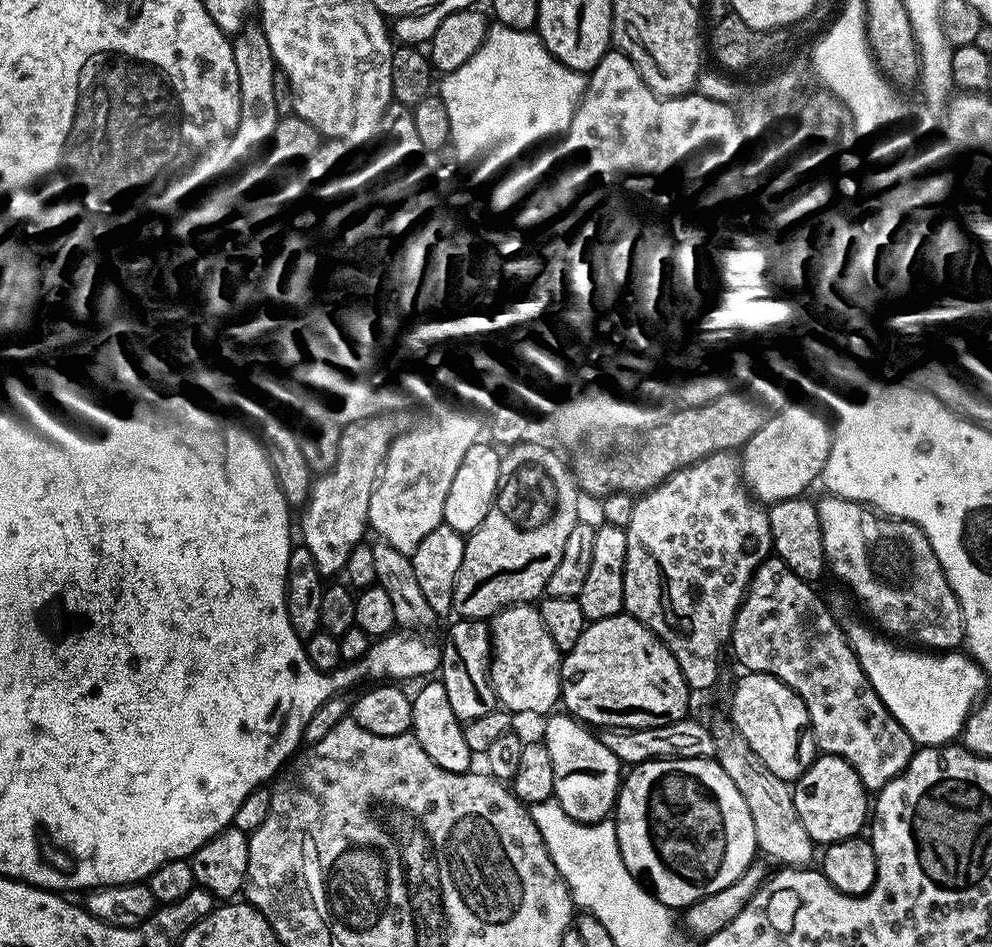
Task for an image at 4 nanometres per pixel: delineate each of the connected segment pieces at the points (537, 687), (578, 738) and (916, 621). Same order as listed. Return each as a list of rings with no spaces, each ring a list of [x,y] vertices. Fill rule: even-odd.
[[[511,604],[509,608],[503,608],[502,611],[491,617],[490,639],[492,641],[492,655],[488,677],[491,680],[497,701],[513,714],[519,714],[519,712],[551,713],[555,709],[552,707],[555,704],[559,705],[562,700],[560,695],[562,653],[558,650],[558,646],[554,646],[554,638],[550,638],[550,634],[547,633],[546,626],[540,617],[539,607],[532,604]]]
[[[571,714],[547,717],[542,742],[550,754],[550,766],[554,766],[553,797],[574,818],[583,824],[597,824],[613,815],[616,798],[620,795],[622,765],[606,746],[602,746],[599,735]]]
[[[824,494],[818,500],[816,513],[820,519],[827,571],[833,572],[856,595],[857,602],[868,611],[867,619],[881,633],[904,642],[917,640],[920,643],[917,645],[928,650],[956,650],[964,644],[964,615],[960,603],[926,534],[922,534],[917,524],[893,520],[867,504],[831,494]]]

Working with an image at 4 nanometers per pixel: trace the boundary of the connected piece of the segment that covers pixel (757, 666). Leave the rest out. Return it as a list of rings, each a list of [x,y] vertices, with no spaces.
[[[775,554],[768,556],[753,573],[744,600],[731,624],[730,652],[732,650],[736,655],[744,670],[770,674],[794,689],[810,714],[817,749],[850,762],[865,789],[875,794],[886,786],[886,782],[904,773],[914,745],[910,734],[902,730],[902,726],[886,710],[882,698],[878,698],[874,686],[870,686],[854,650],[848,645],[845,629],[832,621],[827,606],[812,588],[815,587],[809,581],[798,578],[786,562],[779,560]]]

